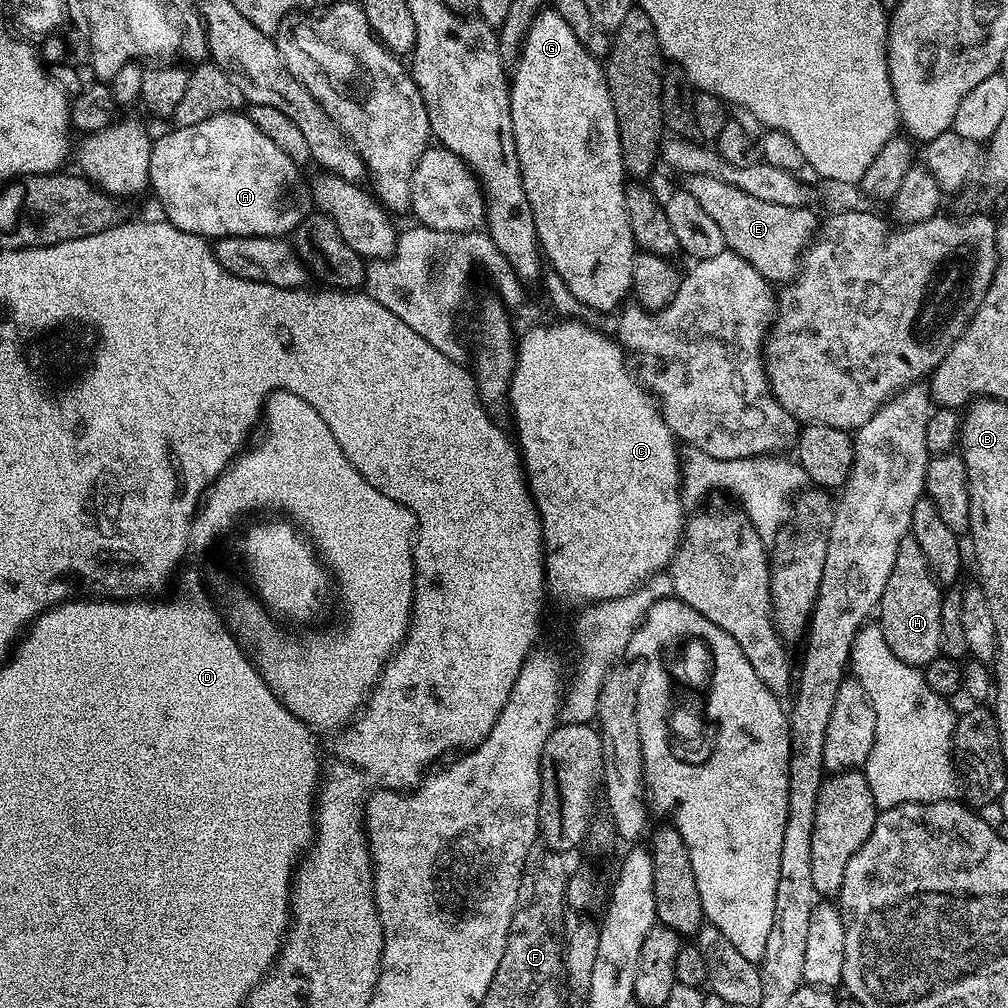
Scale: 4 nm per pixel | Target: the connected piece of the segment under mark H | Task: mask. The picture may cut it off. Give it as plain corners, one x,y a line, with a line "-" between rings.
913,536
902,538
902,544
898,546
898,558
894,558
894,570
890,570
890,578
886,578
886,590
882,590
878,609
878,623
886,638
886,646
890,646
890,650
898,654
902,662
923,666
941,655
941,599
942,588
932,577
926,554
922,554

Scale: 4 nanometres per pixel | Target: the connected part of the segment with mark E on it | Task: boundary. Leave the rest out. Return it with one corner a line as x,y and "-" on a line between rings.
689,176
686,183
686,191
694,194
702,210
722,226
724,246
729,253
741,256
755,275
766,278
773,286
787,285
796,277
800,258
818,232
818,219
811,207
774,206
774,202
754,198
746,190
738,190
738,186
713,176

